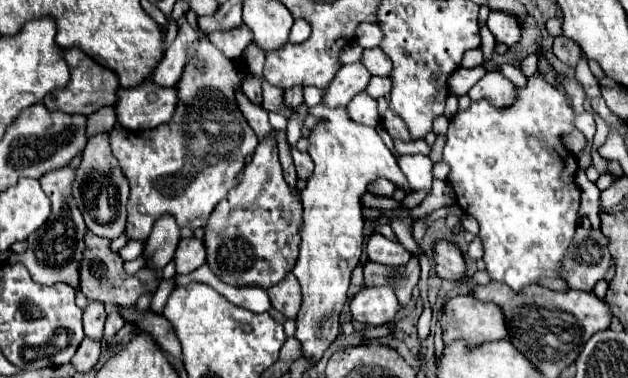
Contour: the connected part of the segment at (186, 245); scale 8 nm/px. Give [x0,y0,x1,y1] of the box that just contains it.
[176,239,206,273]

